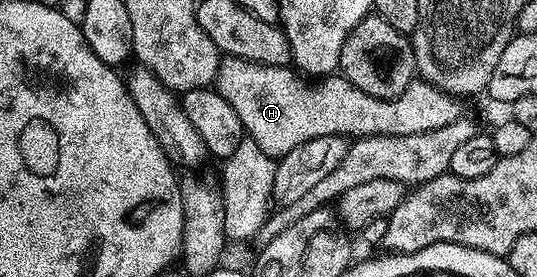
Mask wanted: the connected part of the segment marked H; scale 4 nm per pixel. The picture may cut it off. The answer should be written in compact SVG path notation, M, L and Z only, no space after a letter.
M222 57L218 68L216 88L228 103L232 103L232 111L240 115L240 123L243 130L256 144L267 153L268 156L279 159L292 151L297 144L306 143L318 136L340 136L345 139L357 139L360 137L375 137L376 135L416 135L420 131L436 131L436 127L448 127L450 123L456 123L463 116L464 109L457 96L446 92L445 89L433 85L431 81L415 79L404 87L404 91L398 97L392 99L376 99L360 87L353 85L341 75L332 75L319 82L320 87L315 90L306 86L293 68L281 65L257 65L251 61L245 61L239 57Z

